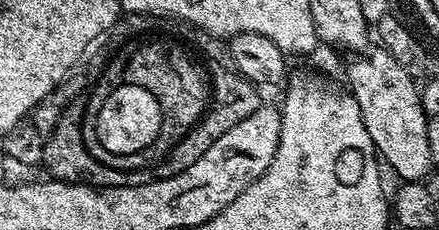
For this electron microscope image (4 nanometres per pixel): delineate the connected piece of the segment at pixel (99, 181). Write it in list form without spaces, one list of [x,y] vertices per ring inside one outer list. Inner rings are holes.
[[[77,96],[66,105],[65,111],[58,117],[57,123],[51,133],[46,134],[44,140],[42,168],[47,168],[52,178],[57,181],[68,181],[74,185],[88,185],[89,187],[133,187],[144,185],[153,180],[151,169],[128,168],[126,173],[123,169],[114,169],[111,165],[102,165],[93,154],[87,150],[83,142],[83,121],[87,119],[88,100]]]

